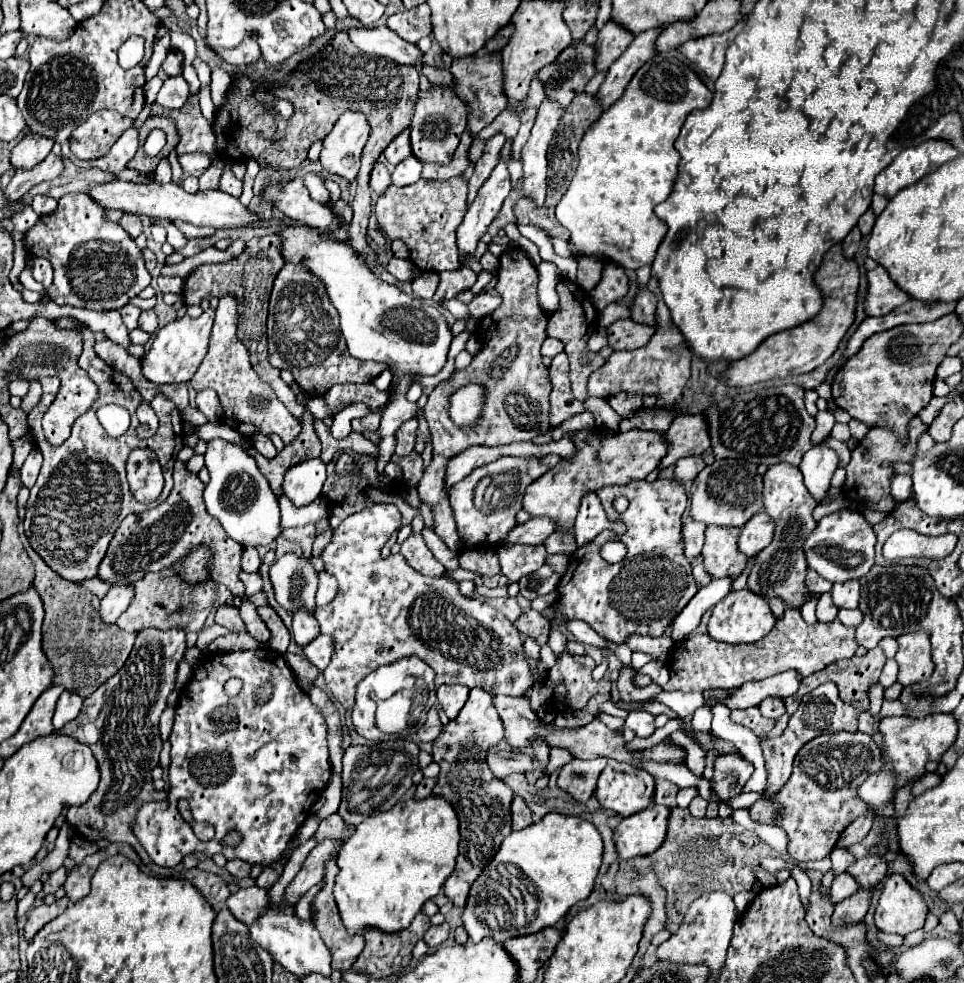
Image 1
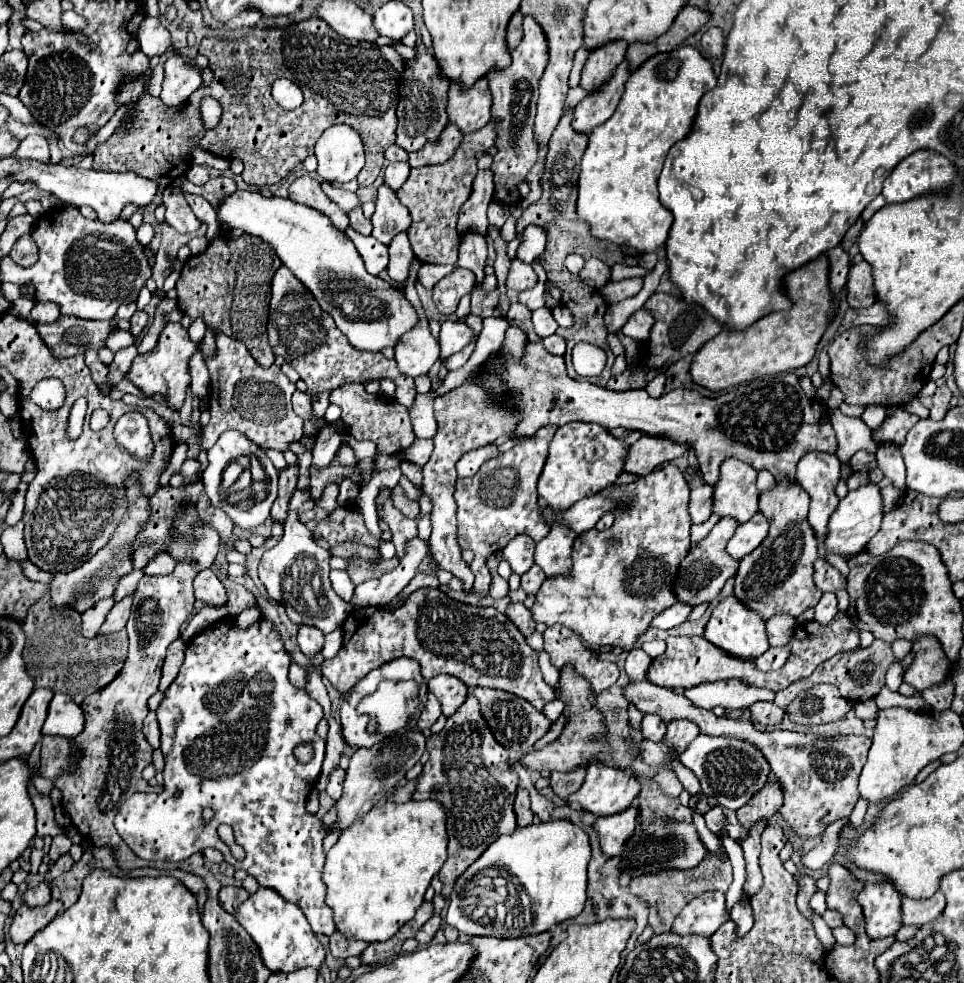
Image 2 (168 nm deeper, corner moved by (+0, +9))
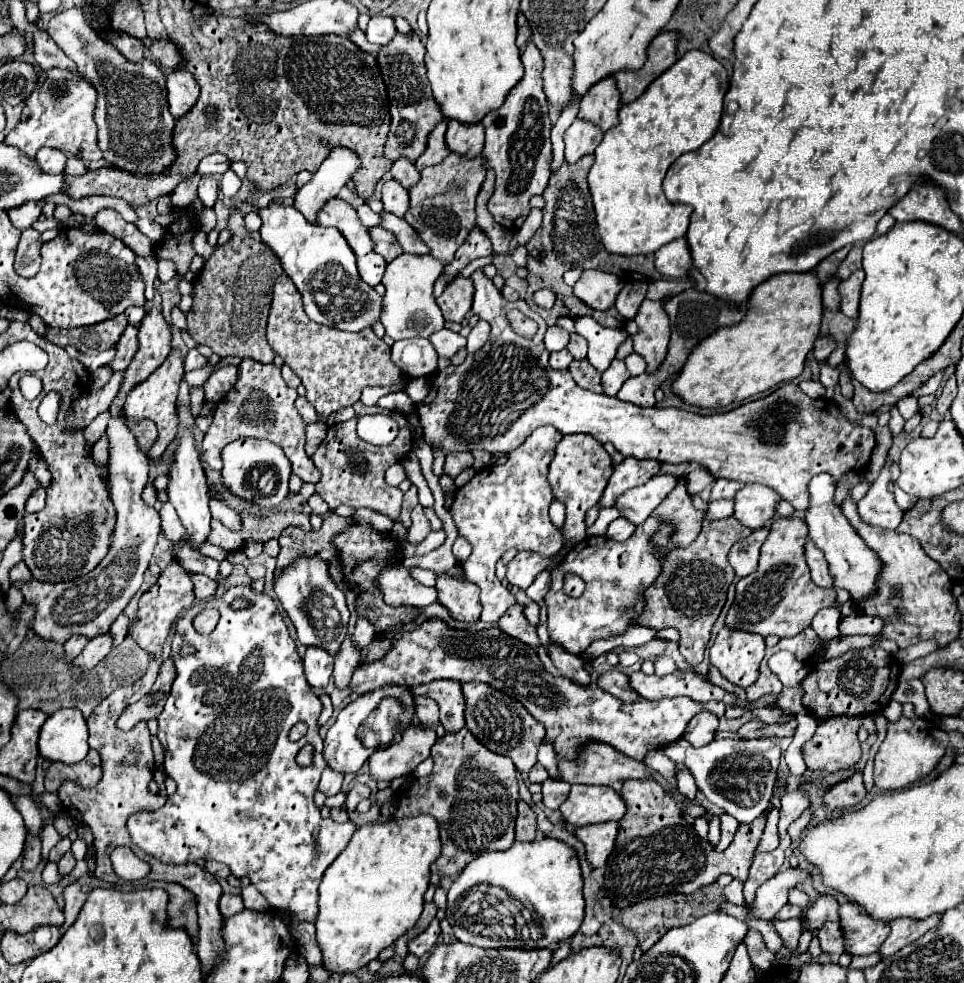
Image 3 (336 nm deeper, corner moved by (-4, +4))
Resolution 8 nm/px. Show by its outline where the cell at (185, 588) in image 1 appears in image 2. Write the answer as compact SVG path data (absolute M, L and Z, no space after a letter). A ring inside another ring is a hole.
M126 596L124 600L116 602L114 608L110 610L110 614L106 616L106 622L102 624L98 634L110 634L110 632L122 630L126 626L128 616L130 616L130 606L132 606L132 596Z

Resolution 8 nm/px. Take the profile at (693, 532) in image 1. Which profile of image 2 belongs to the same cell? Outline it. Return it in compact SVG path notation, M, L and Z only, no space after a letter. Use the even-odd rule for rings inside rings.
M704 484L700 488L694 488L690 492L690 504L688 504L688 512L692 516L694 524L706 522L710 518L710 498L712 498L712 486Z

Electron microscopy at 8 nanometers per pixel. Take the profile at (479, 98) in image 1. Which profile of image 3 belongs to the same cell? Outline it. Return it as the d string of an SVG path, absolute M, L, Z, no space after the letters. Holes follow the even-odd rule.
M448 121L446 145L452 153L458 153L462 157L478 157L484 147L482 123L460 125L458 121Z

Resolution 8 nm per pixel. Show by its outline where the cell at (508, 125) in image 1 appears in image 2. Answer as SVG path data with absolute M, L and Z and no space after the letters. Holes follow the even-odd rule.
M494 120L486 124L486 128L480 128L478 132L470 132L464 136L462 144L458 146L456 154L438 166L422 166L412 168L408 180L402 184L402 188L396 192L398 200L408 208L412 216L412 224L408 228L408 238L412 244L412 250L418 260L428 264L456 264L458 260L458 210L468 200L472 190L472 180L478 172L476 168L476 154L480 148L494 148Z

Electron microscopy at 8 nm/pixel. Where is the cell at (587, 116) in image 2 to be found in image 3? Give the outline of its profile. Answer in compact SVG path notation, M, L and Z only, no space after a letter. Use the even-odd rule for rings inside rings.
M576 119L564 135L564 143L566 143L564 161L572 165L578 159L582 159L584 155L594 153L594 149L600 145L602 137L604 137L604 133L596 125L582 121L582 119Z

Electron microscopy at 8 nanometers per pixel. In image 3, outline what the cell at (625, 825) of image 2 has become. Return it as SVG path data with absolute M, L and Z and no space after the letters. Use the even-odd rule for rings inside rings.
M614 821L602 823L602 825L586 825L574 831L576 839L584 843L586 859L594 869L606 865L606 859L614 849L616 833L618 833L618 823Z

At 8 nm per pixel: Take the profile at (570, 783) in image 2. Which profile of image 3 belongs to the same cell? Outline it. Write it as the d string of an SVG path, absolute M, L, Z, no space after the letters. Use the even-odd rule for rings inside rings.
M546 779L542 783L542 803L548 809L558 809L564 803L564 799L568 797L568 793L570 793L570 785L566 785L566 781Z

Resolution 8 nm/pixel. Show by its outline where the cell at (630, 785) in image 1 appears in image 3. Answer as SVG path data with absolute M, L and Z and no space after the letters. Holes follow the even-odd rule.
M572 785L568 799L560 805L560 813L568 825L582 827L620 821L626 813L626 805L622 797L610 787Z

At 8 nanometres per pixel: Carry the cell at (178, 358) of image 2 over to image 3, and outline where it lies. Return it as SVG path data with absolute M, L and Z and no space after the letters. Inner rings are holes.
M172 349L172 353L168 355L168 359L162 363L162 367L158 367L144 383L136 385L134 391L128 395L126 399L126 405L124 405L124 413L130 421L138 423L140 419L150 419L156 423L156 429L158 429L158 437L154 441L154 445L150 447L150 451L146 453L148 459L158 459L166 447L174 441L176 433L178 433L178 411L176 411L176 397L178 397L178 385L180 385L180 379L184 375L184 365L182 365L182 357L180 357L180 351L178 349Z

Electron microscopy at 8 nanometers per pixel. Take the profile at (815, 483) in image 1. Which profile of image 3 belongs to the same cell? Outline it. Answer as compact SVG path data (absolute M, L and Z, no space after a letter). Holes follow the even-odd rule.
M828 473L816 475L810 481L810 507L808 507L808 513L806 513L806 523L808 523L808 529L810 529L810 539L816 543L818 549L822 549L822 553L828 561L830 575L834 577L834 587L846 589L850 593L850 599L860 607L860 603L864 599L868 599L876 589L878 575L882 573L882 561L864 543L864 539L852 529L852 525L842 515L840 507L836 507L832 503L834 489L836 489L834 479Z

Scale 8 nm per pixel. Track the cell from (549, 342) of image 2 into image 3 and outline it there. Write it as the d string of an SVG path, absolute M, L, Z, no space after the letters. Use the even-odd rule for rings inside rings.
M566 349L550 353L550 367L552 369L568 369L570 361L572 361L572 357L570 357L570 353Z

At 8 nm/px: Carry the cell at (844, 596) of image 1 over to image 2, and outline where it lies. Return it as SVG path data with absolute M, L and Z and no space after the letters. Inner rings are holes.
M822 556L814 562L814 582L822 592L846 590L846 576L842 576L834 566L824 562Z

